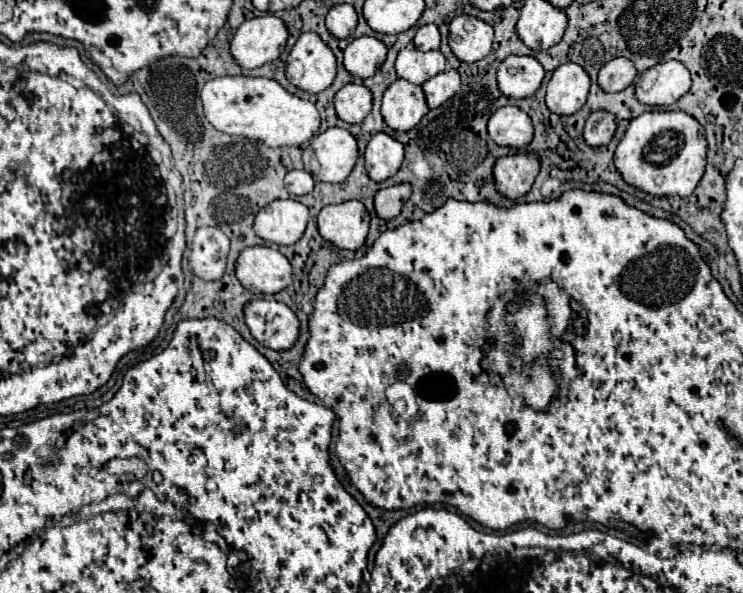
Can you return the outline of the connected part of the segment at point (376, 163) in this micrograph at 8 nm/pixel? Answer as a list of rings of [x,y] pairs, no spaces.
[[[378,131],[378,135],[374,135],[368,141],[364,157],[366,157],[366,171],[370,179],[384,181],[400,169],[404,159],[404,147],[398,139],[390,137],[384,131]]]

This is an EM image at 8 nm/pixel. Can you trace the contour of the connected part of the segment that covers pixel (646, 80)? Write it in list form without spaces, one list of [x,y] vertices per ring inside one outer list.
[[[666,61],[644,71],[636,83],[636,97],[646,105],[670,105],[692,87],[692,75],[684,63]]]

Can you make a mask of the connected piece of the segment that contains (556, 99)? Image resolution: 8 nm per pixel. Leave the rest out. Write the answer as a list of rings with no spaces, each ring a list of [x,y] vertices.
[[[562,63],[548,81],[546,105],[558,115],[572,115],[586,103],[590,75],[578,63]]]

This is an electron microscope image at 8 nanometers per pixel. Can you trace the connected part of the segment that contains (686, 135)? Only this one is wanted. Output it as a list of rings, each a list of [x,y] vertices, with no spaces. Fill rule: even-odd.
[[[646,111],[630,121],[614,161],[626,183],[652,195],[692,195],[706,169],[706,129],[686,111]]]

